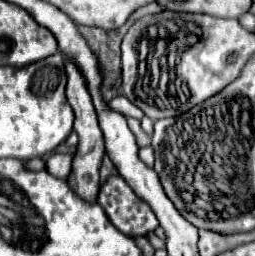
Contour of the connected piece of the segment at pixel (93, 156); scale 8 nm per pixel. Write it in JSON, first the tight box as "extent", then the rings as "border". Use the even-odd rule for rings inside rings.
{"extent":[65,61,105,201],"border":[[[69,61],[65,65],[67,65],[65,67],[67,69],[67,101],[75,111],[75,127],[73,129],[79,135],[79,147],[77,147],[73,167],[71,167],[71,173],[69,173],[67,181],[71,183],[71,187],[75,187],[77,195],[83,195],[83,199],[95,201],[97,191],[99,191],[99,165],[101,165],[101,159],[105,155],[103,135],[99,131],[97,119],[95,119],[95,109],[93,109],[93,103],[91,103],[91,95],[89,95],[87,87],[85,87],[85,79],[83,79],[81,71]]]}

